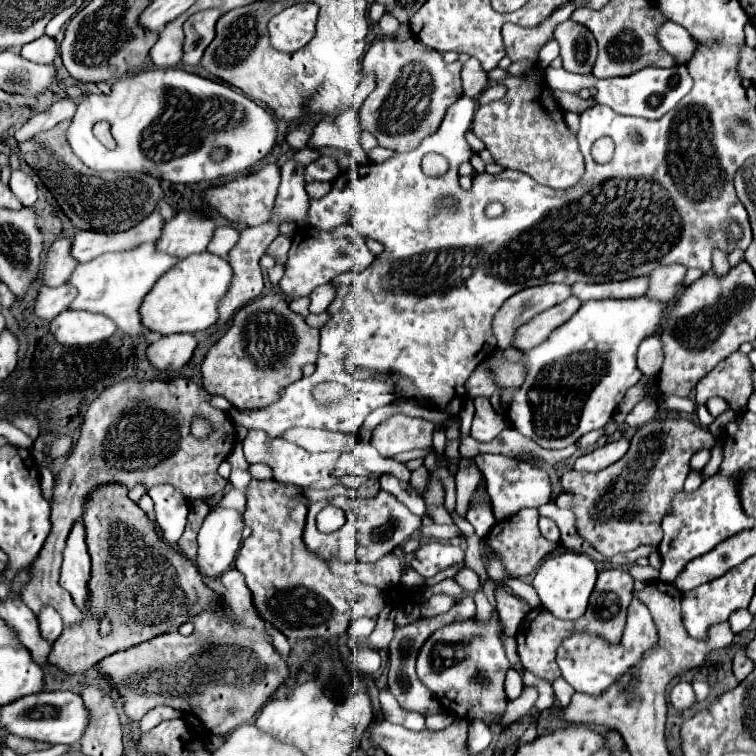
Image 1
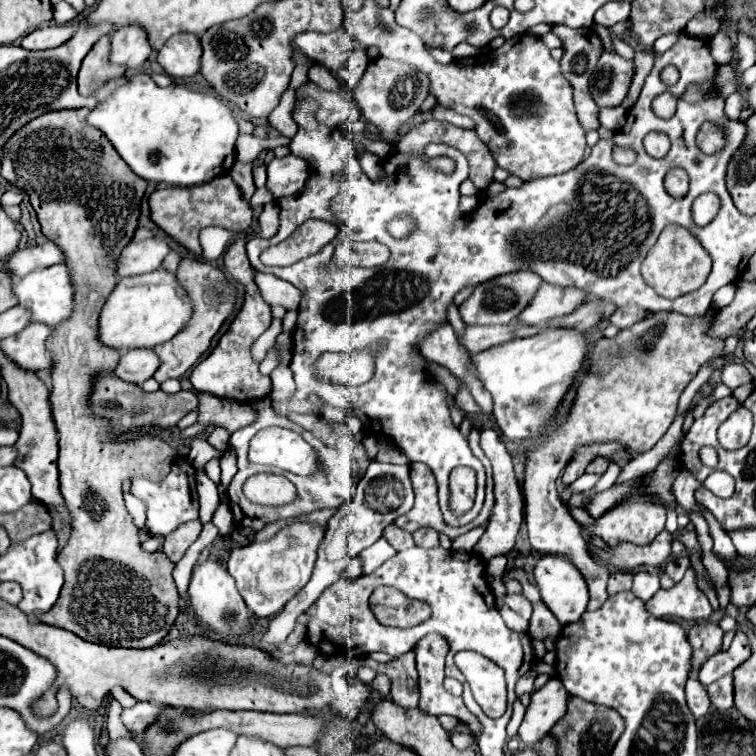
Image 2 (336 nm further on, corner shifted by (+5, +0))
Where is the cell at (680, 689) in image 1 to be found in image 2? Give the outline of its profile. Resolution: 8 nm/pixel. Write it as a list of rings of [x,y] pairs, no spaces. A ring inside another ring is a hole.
[[[691,676],[691,678],[687,680],[685,692],[687,692],[687,704],[689,704],[691,712],[693,712],[693,716],[695,716],[695,718],[705,716],[705,714],[709,712],[709,706],[711,706],[709,696],[707,696],[707,692],[705,692],[705,686],[703,686],[695,676]]]

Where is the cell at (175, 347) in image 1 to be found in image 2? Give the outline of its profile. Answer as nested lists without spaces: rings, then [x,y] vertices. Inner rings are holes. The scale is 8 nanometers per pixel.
[[[139,348],[121,354],[119,364],[115,366],[115,374],[125,382],[141,386],[147,378],[155,374],[157,368],[159,368],[159,358],[155,358],[155,352],[149,348]]]

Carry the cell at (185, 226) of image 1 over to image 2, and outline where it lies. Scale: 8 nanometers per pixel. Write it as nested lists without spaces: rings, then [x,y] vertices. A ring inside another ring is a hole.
[[[147,238],[143,242],[131,242],[123,248],[117,260],[117,276],[137,276],[153,272],[161,266],[163,258],[169,254],[169,246],[159,238]]]

